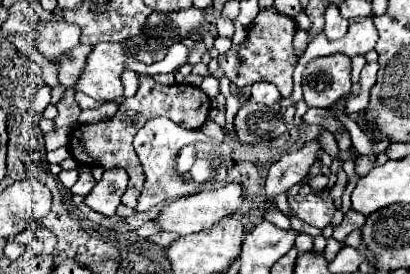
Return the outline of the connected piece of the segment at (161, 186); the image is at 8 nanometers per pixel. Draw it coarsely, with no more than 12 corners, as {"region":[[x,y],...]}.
{"region":[[151,118],[135,134],[147,176],[137,212],[199,192],[177,170],[199,130]]}

